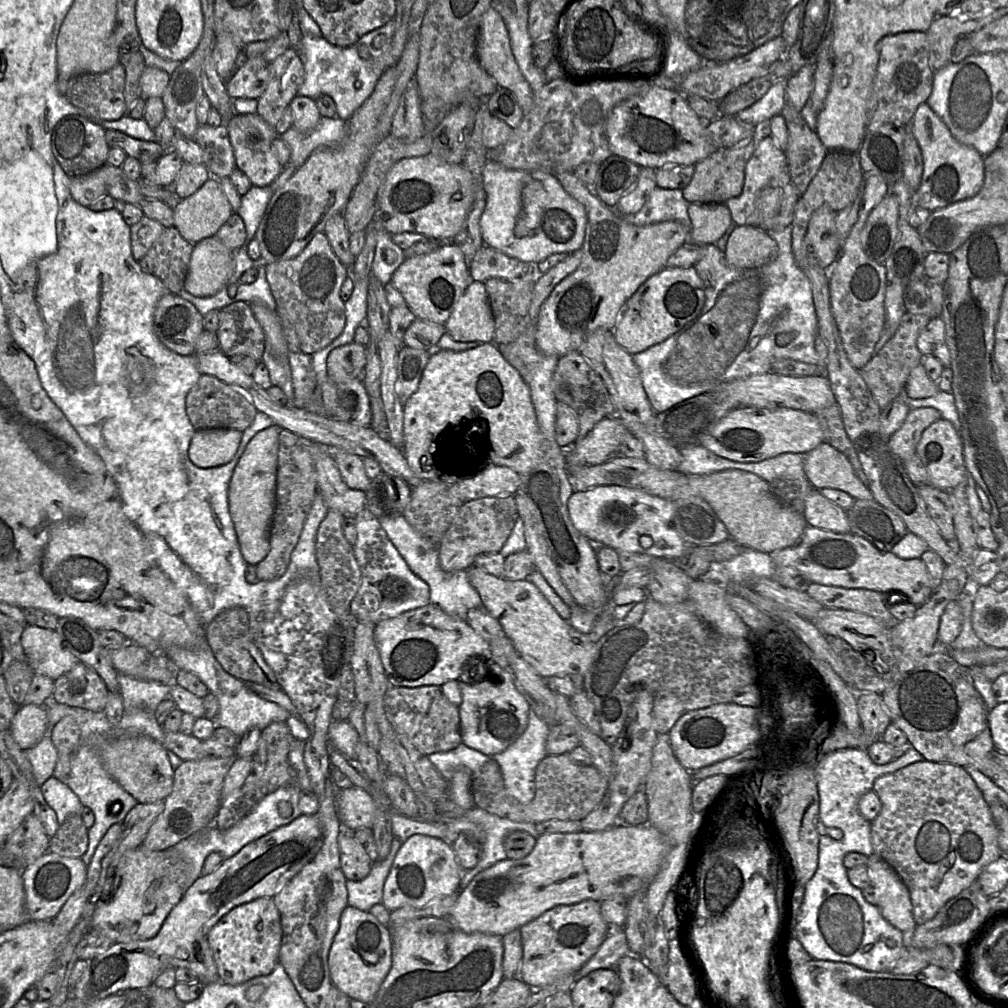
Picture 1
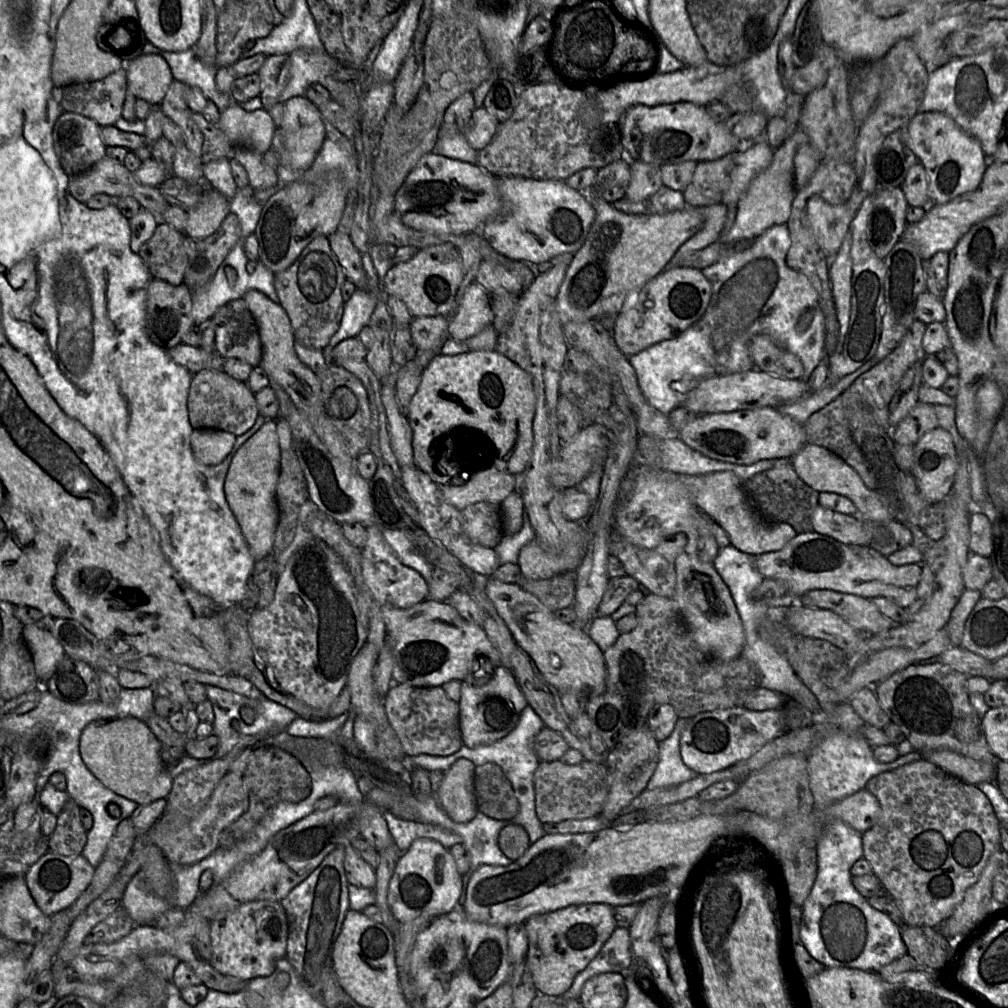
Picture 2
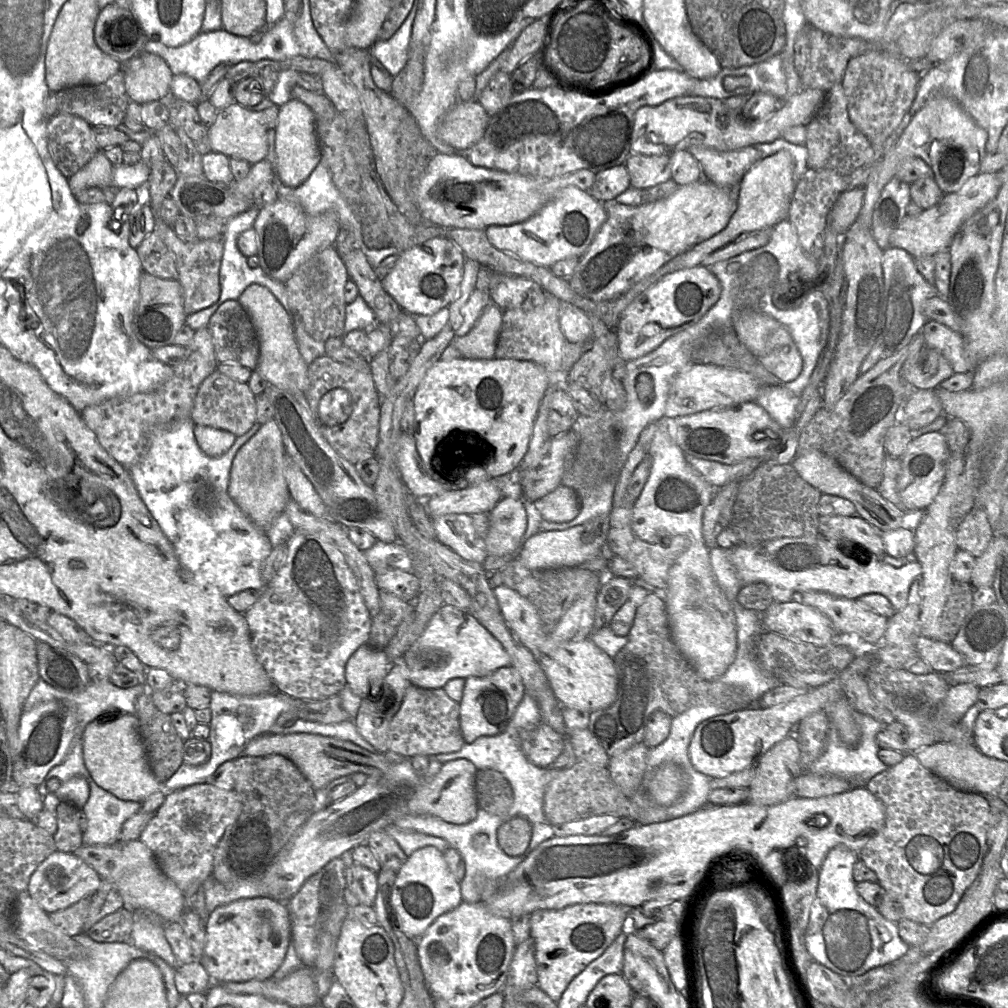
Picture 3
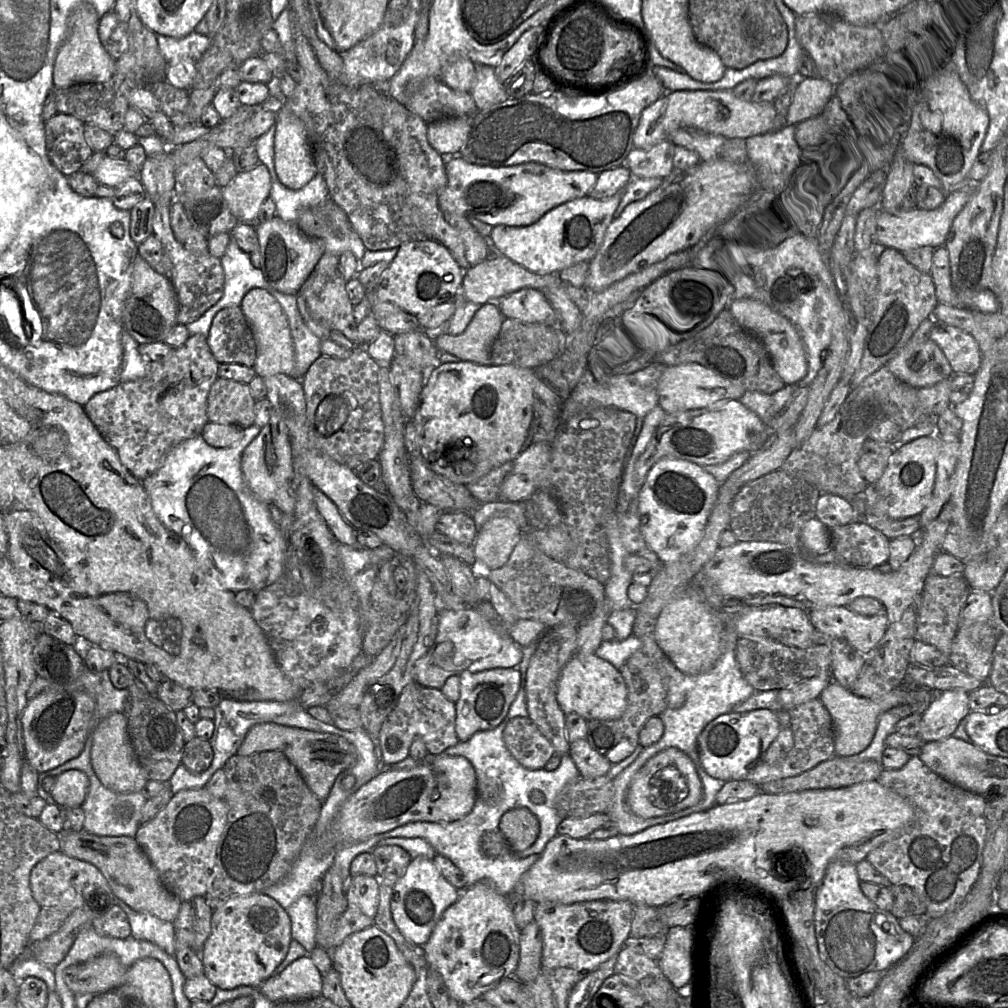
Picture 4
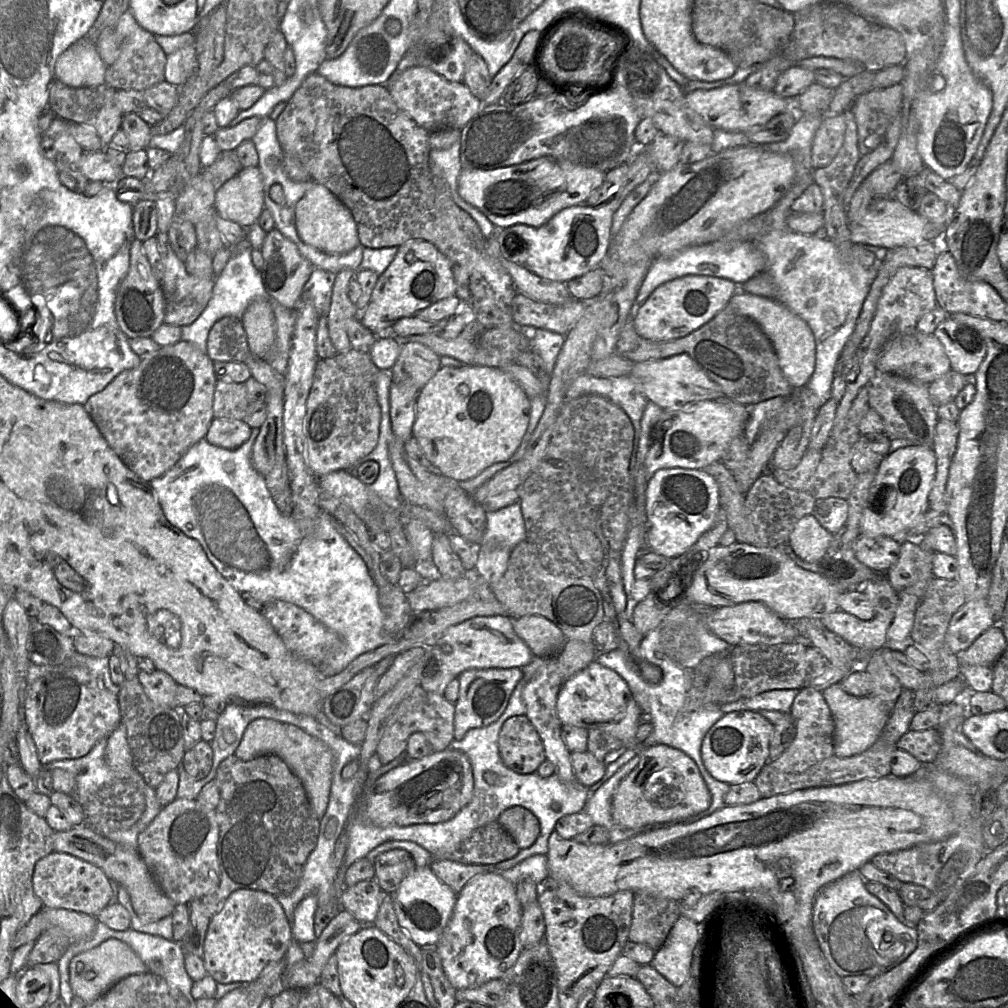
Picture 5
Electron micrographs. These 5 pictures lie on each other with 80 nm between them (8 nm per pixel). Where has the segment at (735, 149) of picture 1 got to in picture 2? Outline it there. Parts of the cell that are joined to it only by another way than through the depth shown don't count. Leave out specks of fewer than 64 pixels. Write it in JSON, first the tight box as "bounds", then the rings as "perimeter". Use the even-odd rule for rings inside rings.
{"bounds":[683,153,736,208],"perimeter":[[[729,153],[714,161],[698,162],[691,182],[683,191],[688,206],[700,208],[722,202],[736,153]]]}

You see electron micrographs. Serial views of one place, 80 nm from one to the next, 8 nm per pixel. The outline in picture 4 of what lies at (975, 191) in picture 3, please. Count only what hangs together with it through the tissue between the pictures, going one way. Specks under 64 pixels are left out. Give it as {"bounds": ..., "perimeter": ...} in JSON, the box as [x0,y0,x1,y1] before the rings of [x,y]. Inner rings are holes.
{"bounds":[874,182,979,252],"perimeter":[[[966,182],[953,188],[946,193],[945,201],[941,206],[933,210],[903,210],[895,212],[880,211],[876,217],[876,229],[874,242],[883,245],[885,248],[893,248],[900,252],[908,251],[922,246],[933,248],[941,247],[945,244],[948,232],[954,218],[969,201],[979,182]]]}

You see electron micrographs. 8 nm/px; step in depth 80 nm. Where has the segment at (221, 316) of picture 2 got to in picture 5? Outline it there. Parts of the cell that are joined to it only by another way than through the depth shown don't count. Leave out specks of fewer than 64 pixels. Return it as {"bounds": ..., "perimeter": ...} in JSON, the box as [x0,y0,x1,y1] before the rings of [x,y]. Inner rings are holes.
{"bounds":[206,317,251,362],"perimeter":[[[241,317],[219,319],[210,329],[206,348],[214,362],[244,362],[251,352]]]}

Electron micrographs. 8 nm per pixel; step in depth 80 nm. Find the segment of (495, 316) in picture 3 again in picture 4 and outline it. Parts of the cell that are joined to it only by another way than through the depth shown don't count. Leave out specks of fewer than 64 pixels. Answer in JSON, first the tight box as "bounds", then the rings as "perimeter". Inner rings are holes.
{"bounds":[431,299,504,364],"perimeter":[[[489,299],[481,305],[461,334],[442,333],[431,337],[440,353],[450,353],[476,364],[491,364],[491,347],[504,319],[498,301]]]}

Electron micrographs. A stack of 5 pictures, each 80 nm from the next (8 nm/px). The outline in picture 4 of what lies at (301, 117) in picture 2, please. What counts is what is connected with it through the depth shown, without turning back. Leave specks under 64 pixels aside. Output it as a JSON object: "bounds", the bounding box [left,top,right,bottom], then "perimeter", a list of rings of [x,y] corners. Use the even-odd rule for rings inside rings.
{"bounds":[275,104,318,190],"perimeter":[[[287,104],[277,113],[275,169],[280,182],[292,190],[301,189],[318,174],[304,123]]]}

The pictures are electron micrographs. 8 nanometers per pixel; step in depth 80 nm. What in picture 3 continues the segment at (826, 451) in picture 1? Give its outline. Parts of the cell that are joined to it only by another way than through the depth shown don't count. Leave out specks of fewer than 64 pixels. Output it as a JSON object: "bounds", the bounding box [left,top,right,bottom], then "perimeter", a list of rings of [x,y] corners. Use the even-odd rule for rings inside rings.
{"bounds":[791,450,923,533],"perimeter":[[[816,450],[808,451],[798,454],[791,463],[800,477],[819,492],[849,500],[855,506],[857,515],[868,522],[879,533],[898,528],[911,529],[914,532],[921,520],[923,511],[903,512],[885,500],[876,489],[872,489],[860,482],[827,454]]]}

